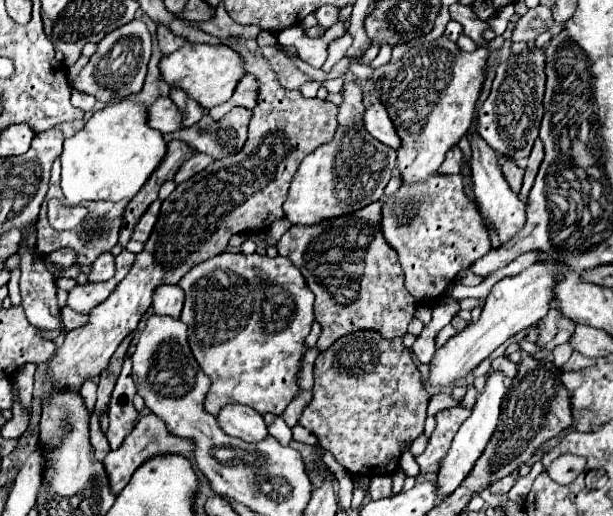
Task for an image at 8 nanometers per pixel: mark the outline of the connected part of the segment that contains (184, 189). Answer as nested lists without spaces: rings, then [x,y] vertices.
[[[232,45],[232,47],[246,61],[246,71],[252,73],[260,81],[258,99],[262,99],[262,101],[252,111],[248,141],[244,143],[244,147],[238,153],[214,161],[210,167],[206,167],[204,171],[200,171],[192,179],[180,183],[170,193],[170,197],[166,201],[162,201],[158,223],[154,225],[154,231],[150,233],[150,239],[144,243],[144,251],[140,251],[136,255],[136,261],[134,261],[132,269],[128,271],[128,275],[118,283],[118,287],[110,293],[110,297],[106,301],[102,301],[98,307],[94,307],[88,313],[88,323],[86,325],[66,333],[66,339],[64,339],[62,347],[50,359],[48,371],[50,371],[50,381],[54,385],[60,385],[60,387],[66,385],[70,389],[80,389],[80,385],[84,383],[86,377],[100,375],[106,369],[106,365],[108,365],[110,357],[114,355],[114,351],[118,349],[118,345],[122,343],[122,339],[128,337],[132,331],[136,331],[140,317],[146,313],[146,309],[152,303],[152,291],[158,285],[178,283],[194,265],[202,263],[204,259],[210,259],[212,255],[222,253],[228,247],[228,239],[234,233],[266,231],[272,221],[280,219],[284,215],[282,203],[286,201],[288,187],[294,179],[294,173],[296,173],[298,165],[302,163],[302,159],[308,153],[312,153],[316,147],[320,147],[322,143],[328,143],[334,137],[334,131],[336,131],[336,125],[338,125],[338,121],[336,121],[338,107],[334,103],[322,101],[322,107],[320,107],[320,105],[316,105],[316,101],[306,99],[300,91],[288,91],[288,89],[280,87],[274,71],[266,63],[266,59],[262,59],[260,55],[252,55],[250,51],[240,49],[236,45]]]

